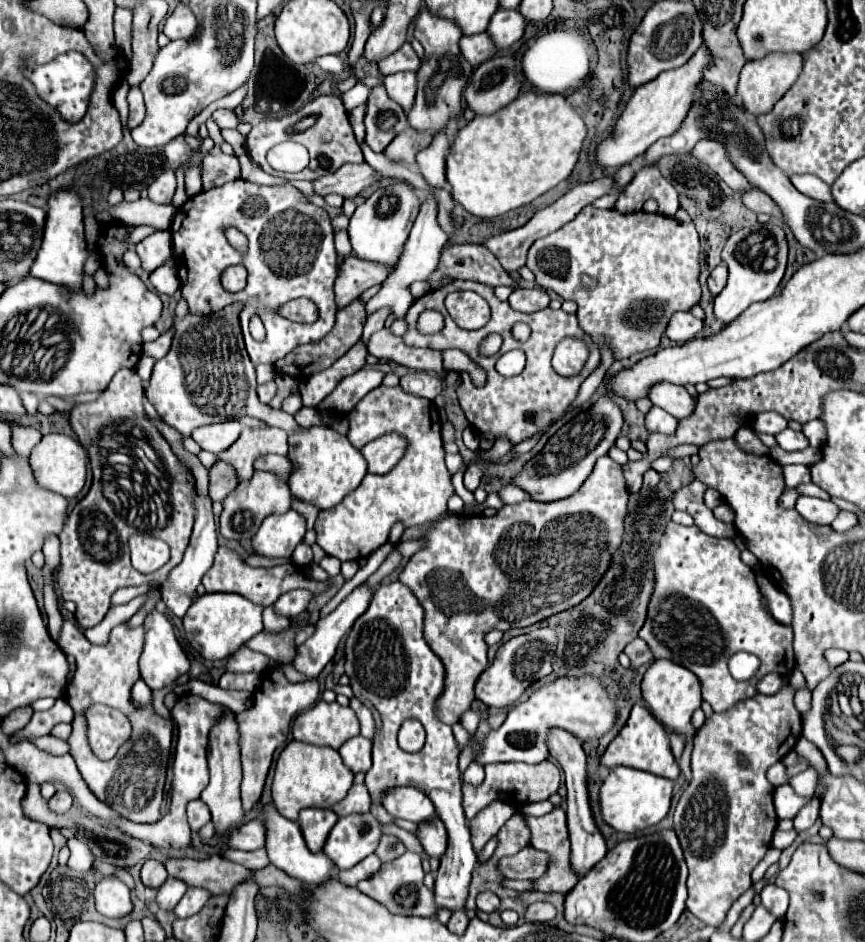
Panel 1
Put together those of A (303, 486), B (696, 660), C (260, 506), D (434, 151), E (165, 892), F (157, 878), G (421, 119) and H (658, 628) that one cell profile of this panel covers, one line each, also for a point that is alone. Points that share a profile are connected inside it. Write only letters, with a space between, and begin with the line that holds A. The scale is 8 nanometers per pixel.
A
B H
C
D
E
F
G

